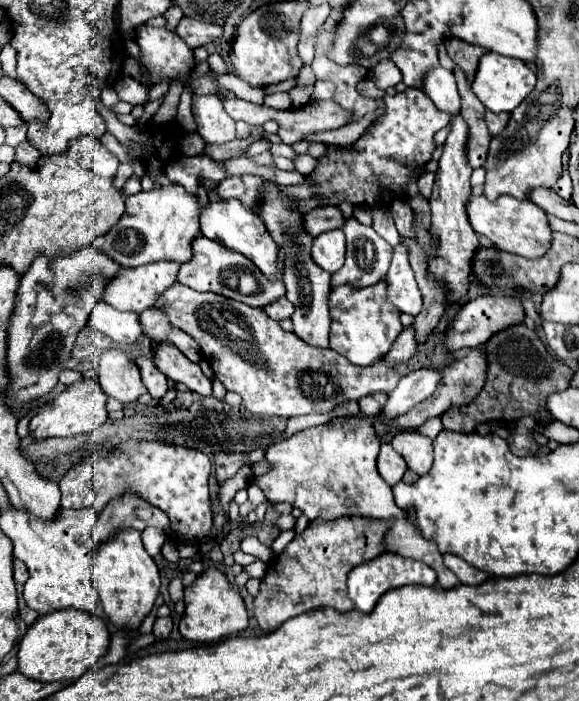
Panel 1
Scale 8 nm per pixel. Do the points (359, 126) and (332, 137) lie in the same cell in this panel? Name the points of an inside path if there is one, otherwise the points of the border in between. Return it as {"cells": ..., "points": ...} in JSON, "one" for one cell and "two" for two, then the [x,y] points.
{"cells":"one","points":[[344,133]]}

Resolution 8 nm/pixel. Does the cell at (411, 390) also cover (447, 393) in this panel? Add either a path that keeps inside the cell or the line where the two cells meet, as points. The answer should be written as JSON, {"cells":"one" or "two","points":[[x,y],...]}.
{"cells":"two","points":[[381,413],[387,419],[392,419],[409,412],[416,404],[433,396],[433,393],[441,384],[443,372]]}

